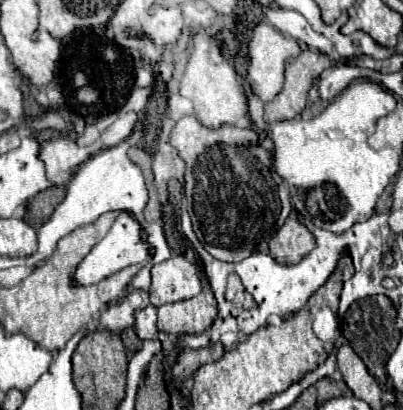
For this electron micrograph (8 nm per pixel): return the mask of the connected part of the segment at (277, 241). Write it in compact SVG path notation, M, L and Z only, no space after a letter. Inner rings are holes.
M288 218L286 224L268 242L270 254L278 264L298 264L310 250L314 250L314 236L304 224Z

